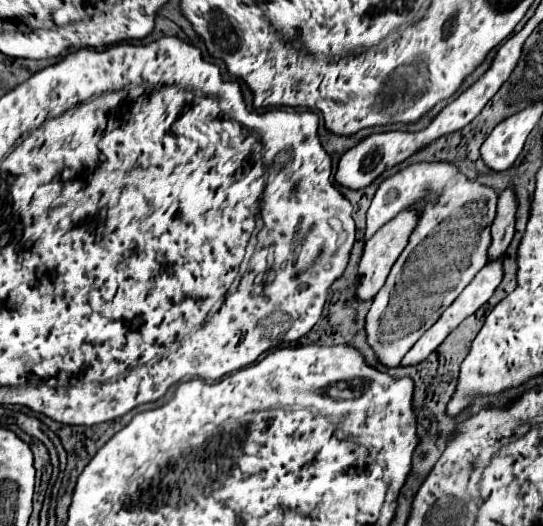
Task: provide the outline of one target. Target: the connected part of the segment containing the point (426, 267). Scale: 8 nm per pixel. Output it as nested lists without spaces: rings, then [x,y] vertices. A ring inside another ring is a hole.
[[[447,160],[411,164],[379,184],[371,208],[367,210],[365,240],[403,208],[415,202],[425,202],[419,226],[393,264],[385,286],[373,298],[365,322],[367,342],[385,366],[399,366],[403,356],[411,350],[411,344],[415,344],[439,320],[443,310],[487,264],[497,198],[495,188],[469,180],[459,166]]]

